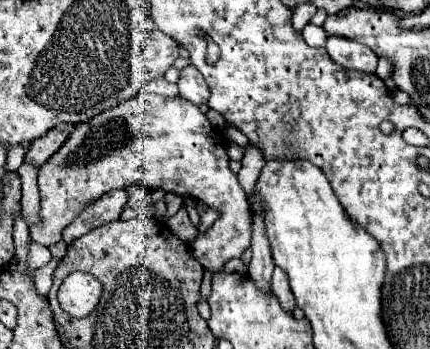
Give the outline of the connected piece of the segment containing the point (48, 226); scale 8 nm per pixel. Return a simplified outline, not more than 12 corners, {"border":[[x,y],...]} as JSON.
{"border":[[149,92],[81,122],[39,168],[31,240],[51,246],[109,190],[219,212],[193,254],[251,244],[223,136]]}

